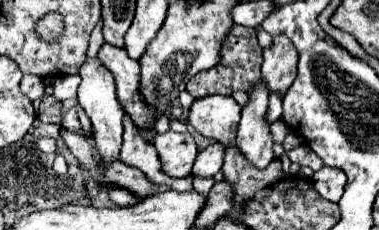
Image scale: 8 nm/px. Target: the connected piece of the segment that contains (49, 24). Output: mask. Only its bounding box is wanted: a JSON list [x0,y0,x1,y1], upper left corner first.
[40,16,62,40]

